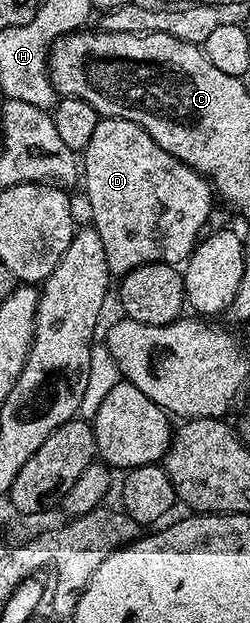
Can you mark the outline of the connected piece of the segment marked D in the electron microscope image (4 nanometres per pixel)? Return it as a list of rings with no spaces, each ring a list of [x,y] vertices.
[[[101,118],[94,137],[90,137],[90,145],[82,152],[82,183],[83,179],[88,207],[92,210],[91,226],[96,228],[106,249],[108,270],[116,277],[123,277],[147,263],[183,264],[201,238],[204,222],[212,211],[212,184],[193,167],[166,153],[166,149],[134,121]]]

